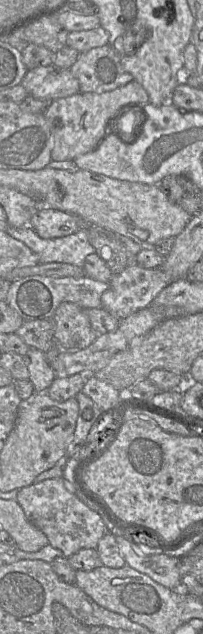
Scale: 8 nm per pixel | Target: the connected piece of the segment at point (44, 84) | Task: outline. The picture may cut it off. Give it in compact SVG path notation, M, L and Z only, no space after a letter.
M53 65L28 70L21 85L28 95L48 102L80 92L79 82L71 71Z

